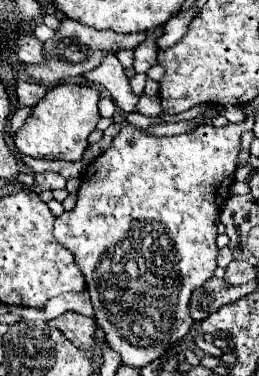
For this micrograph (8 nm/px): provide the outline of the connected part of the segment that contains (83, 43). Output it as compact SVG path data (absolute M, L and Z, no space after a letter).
M64 19L62 27L56 31L56 35L44 43L46 63L44 65L28 65L26 71L38 83L44 83L44 85L58 83L62 79L78 77L78 75L84 75L84 73L96 69L96 65L100 65L102 57L108 53L116 55L122 49L136 49L144 39L146 39L145 32L124 35L124 33L112 33L112 31L96 31L88 25L80 25L72 19Z

